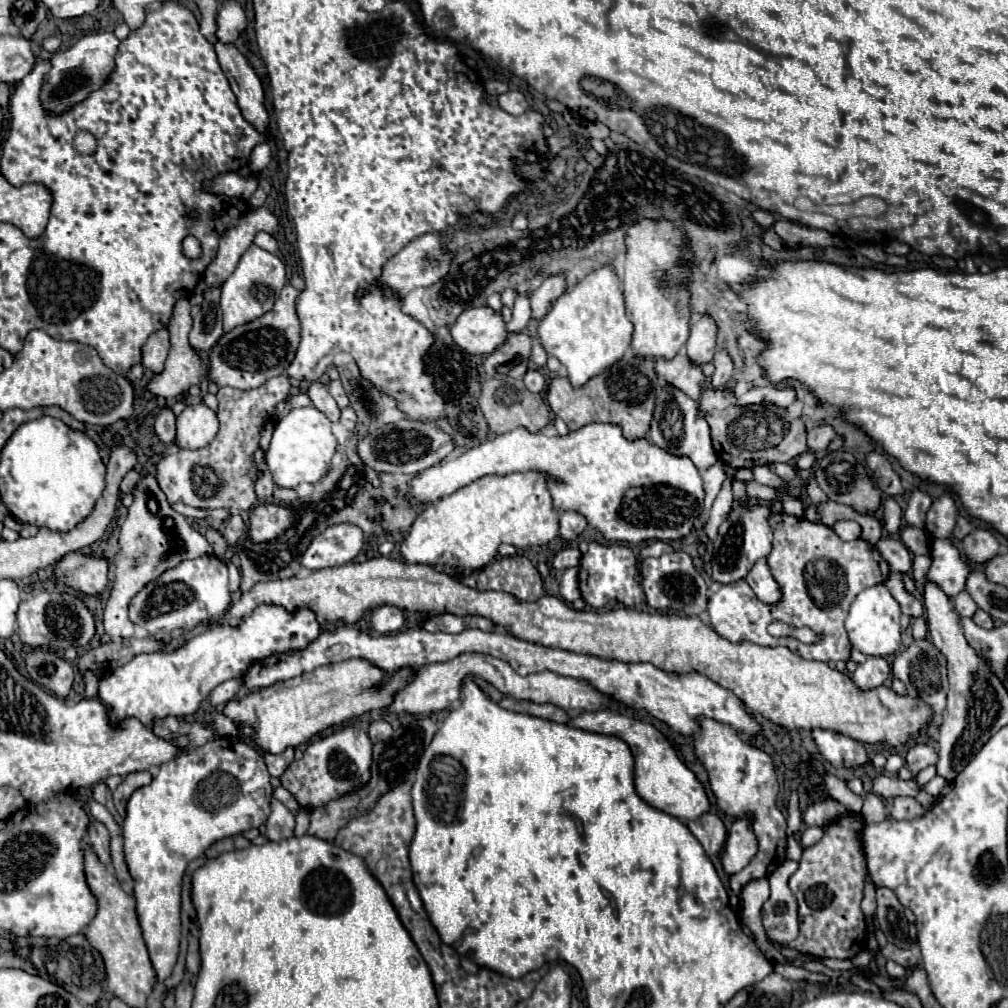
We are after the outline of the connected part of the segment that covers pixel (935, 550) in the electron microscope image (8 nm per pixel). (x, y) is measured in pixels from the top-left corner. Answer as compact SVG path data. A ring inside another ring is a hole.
M932 538L930 548L932 548L930 550L932 566L926 578L938 582L942 590L950 598L954 598L960 590L964 590L970 566L950 538Z

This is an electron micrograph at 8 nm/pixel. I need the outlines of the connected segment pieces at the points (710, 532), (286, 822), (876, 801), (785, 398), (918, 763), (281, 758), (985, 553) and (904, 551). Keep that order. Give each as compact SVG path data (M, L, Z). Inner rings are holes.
M726 466L726 470L728 470L728 480L724 482L720 494L716 496L714 506L712 506L712 510L710 510L708 522L706 522L706 536L708 536L710 540L717 538L718 526L726 520L726 516L728 516L728 512L730 512L730 508L732 508L732 502L734 502L732 488L730 488L730 480L732 480L732 476L734 476L736 470L730 468L730 466Z
M276 798L270 802L272 814L266 820L266 834L270 840L284 840L290 838L294 832L294 814Z
M866 794L864 796L864 806L862 806L862 818L866 824L876 824L876 822L882 822L886 818L886 812L884 812L884 802L880 796L876 794Z
M764 386L764 388L752 388L746 394L738 398L738 404L774 404L774 406L790 406L796 400L796 390L790 386Z
M918 742L914 744L908 754L906 754L906 766L912 772L912 776L916 776L922 768L936 764L938 762L938 754L934 750L934 746L926 744L926 742Z
M288 748L280 754L268 754L262 750L262 754L264 754L264 764L268 766L268 772L272 776L280 776L286 770L286 766L294 760L294 748Z
M976 528L972 530L964 540L964 552L970 560L974 562L988 562L990 558L994 558L998 554L998 540L996 536L988 530L988 528Z
M890 536L890 538L882 538L876 544L878 552L886 558L886 562L890 564L892 570L898 572L910 572L910 550L904 546L902 540Z

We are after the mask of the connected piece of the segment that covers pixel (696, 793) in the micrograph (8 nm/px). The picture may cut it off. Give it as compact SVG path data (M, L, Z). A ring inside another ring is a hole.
M598 710L598 712L582 712L576 718L570 718L568 724L574 728L580 728L580 730L622 738L628 744L632 756L634 756L634 762L636 762L636 770L634 770L636 792L650 806L654 806L670 816L676 816L680 820L694 820L700 814L708 812L710 802L704 792L704 786L696 780L694 772L690 772L682 764L682 760L676 756L674 748L668 744L668 740L662 736L662 732L658 732L650 722L642 722L642 720L624 716L620 712L612 712L612 710Z

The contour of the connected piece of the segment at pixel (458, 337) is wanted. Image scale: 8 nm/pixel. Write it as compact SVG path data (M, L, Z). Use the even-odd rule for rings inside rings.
M486 304L464 310L450 332L454 342L468 354L490 354L508 336L502 314Z

